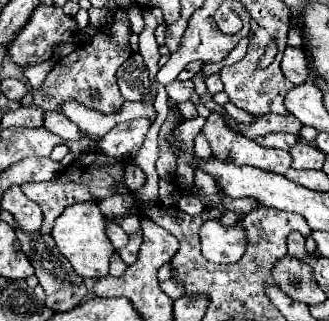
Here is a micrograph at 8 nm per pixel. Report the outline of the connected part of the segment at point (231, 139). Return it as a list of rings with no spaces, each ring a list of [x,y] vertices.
[[[211,113],[207,117],[201,133],[209,141],[215,159],[233,161],[235,165],[249,165],[279,175],[291,167],[289,151],[261,147],[259,143],[231,131],[219,113]]]

